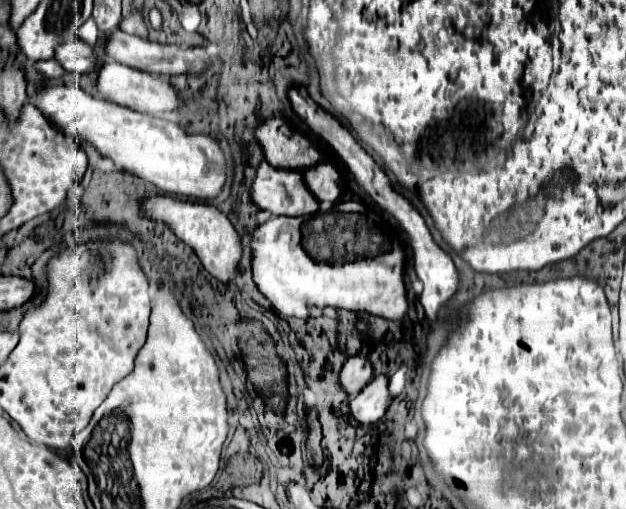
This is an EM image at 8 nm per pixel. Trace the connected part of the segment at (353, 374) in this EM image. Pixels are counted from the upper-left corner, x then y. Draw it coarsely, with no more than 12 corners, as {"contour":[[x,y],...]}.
{"contour":[[366,356],[344,362],[338,384],[348,396],[356,396],[372,378]]}

